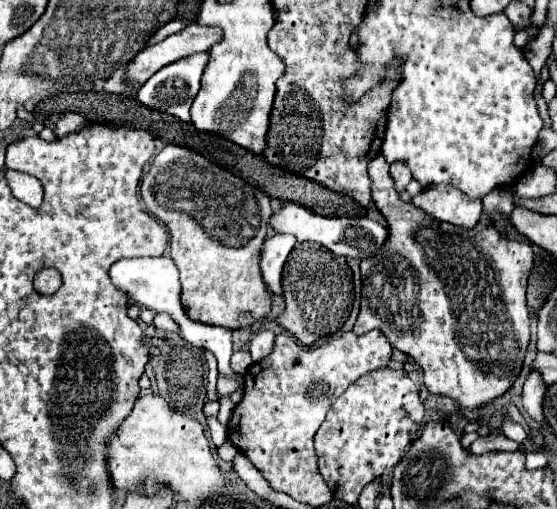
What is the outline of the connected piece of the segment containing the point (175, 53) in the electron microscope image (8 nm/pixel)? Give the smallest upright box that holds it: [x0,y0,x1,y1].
[126,24,222,84]

